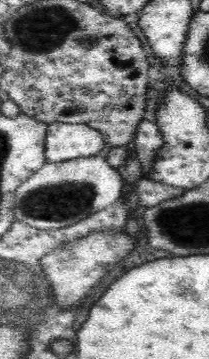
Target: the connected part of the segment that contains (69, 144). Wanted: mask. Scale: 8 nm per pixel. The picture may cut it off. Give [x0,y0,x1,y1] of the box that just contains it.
[44,122,103,163]

